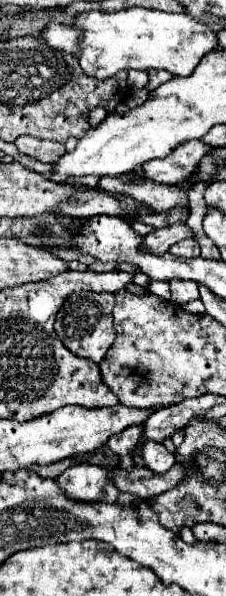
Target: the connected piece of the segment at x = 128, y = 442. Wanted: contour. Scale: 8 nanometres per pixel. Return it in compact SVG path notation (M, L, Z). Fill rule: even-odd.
M142 424L130 426L130 428L118 432L118 436L110 436L110 440L106 442L106 446L114 454L120 456L121 461L119 467L129 471L134 466L134 460L130 460L130 454L134 452L136 444L140 442L140 434L142 434Z

